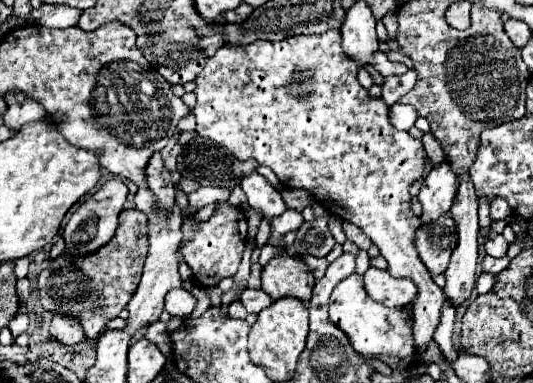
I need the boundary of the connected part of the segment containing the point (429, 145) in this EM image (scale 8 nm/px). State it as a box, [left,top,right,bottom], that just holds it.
[421,132,447,166]

